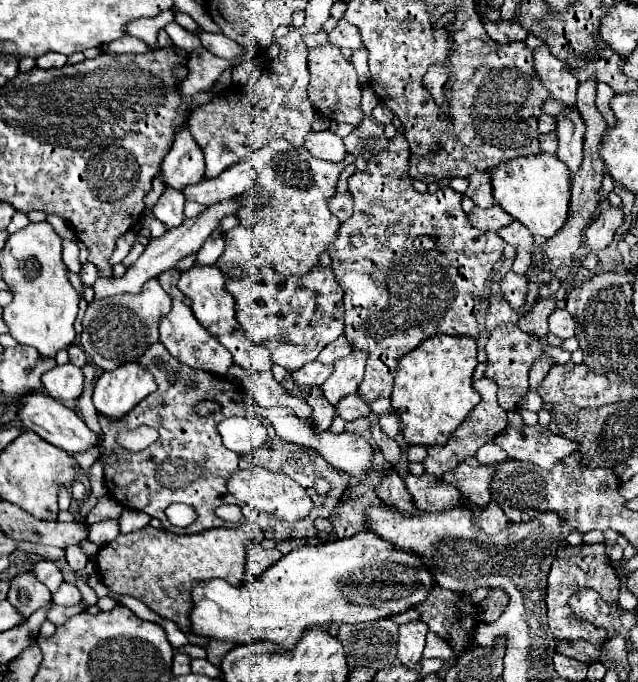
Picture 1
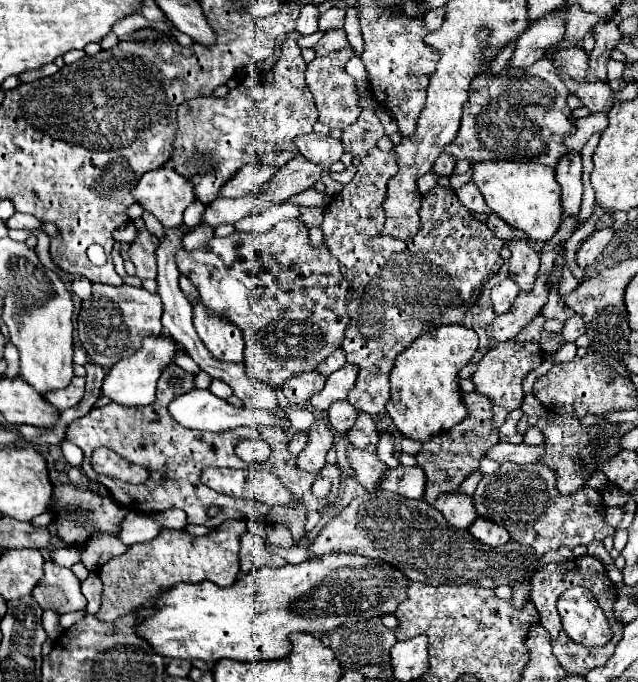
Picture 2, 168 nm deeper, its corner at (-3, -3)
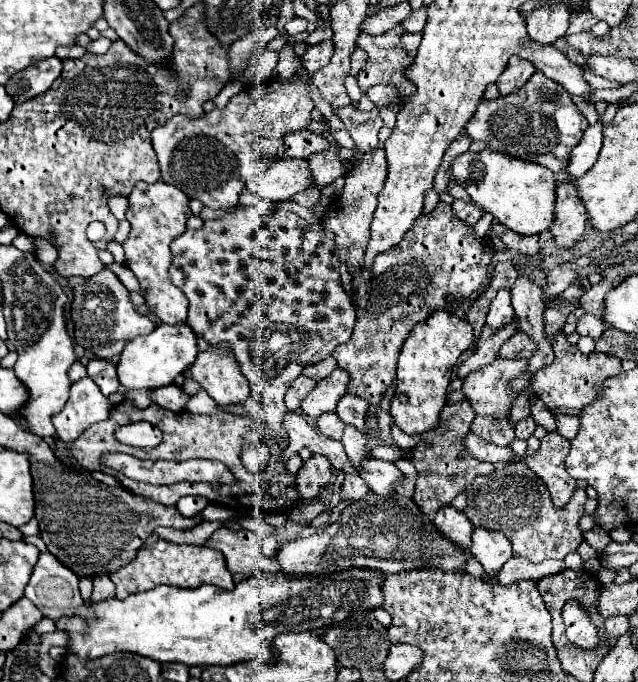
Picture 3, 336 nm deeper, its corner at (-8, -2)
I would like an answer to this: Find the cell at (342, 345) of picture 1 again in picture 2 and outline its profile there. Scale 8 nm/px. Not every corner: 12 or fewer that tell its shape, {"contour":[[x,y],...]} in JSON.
{"contour":[[339,347],[323,363],[319,363],[317,371],[331,375],[341,369],[347,359],[345,351]]}

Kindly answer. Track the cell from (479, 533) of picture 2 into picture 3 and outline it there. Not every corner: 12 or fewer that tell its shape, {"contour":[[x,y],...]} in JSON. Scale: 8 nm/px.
{"contour":[[474,530],[470,552],[494,578],[512,556],[500,532]]}

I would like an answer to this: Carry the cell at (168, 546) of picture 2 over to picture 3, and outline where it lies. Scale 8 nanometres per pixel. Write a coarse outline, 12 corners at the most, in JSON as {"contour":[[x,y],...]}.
{"contour":[[156,542],[112,574],[116,598],[160,584],[234,588],[220,552]]}

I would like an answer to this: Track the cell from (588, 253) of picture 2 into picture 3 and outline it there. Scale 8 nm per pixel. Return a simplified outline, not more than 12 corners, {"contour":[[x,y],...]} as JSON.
{"contour":[[572,264],[548,272],[544,300],[560,294],[576,280]]}

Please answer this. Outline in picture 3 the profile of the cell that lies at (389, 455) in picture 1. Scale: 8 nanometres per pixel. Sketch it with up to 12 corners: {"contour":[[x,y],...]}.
{"contour":[[344,394],[336,414],[344,424],[366,430],[368,402]]}

